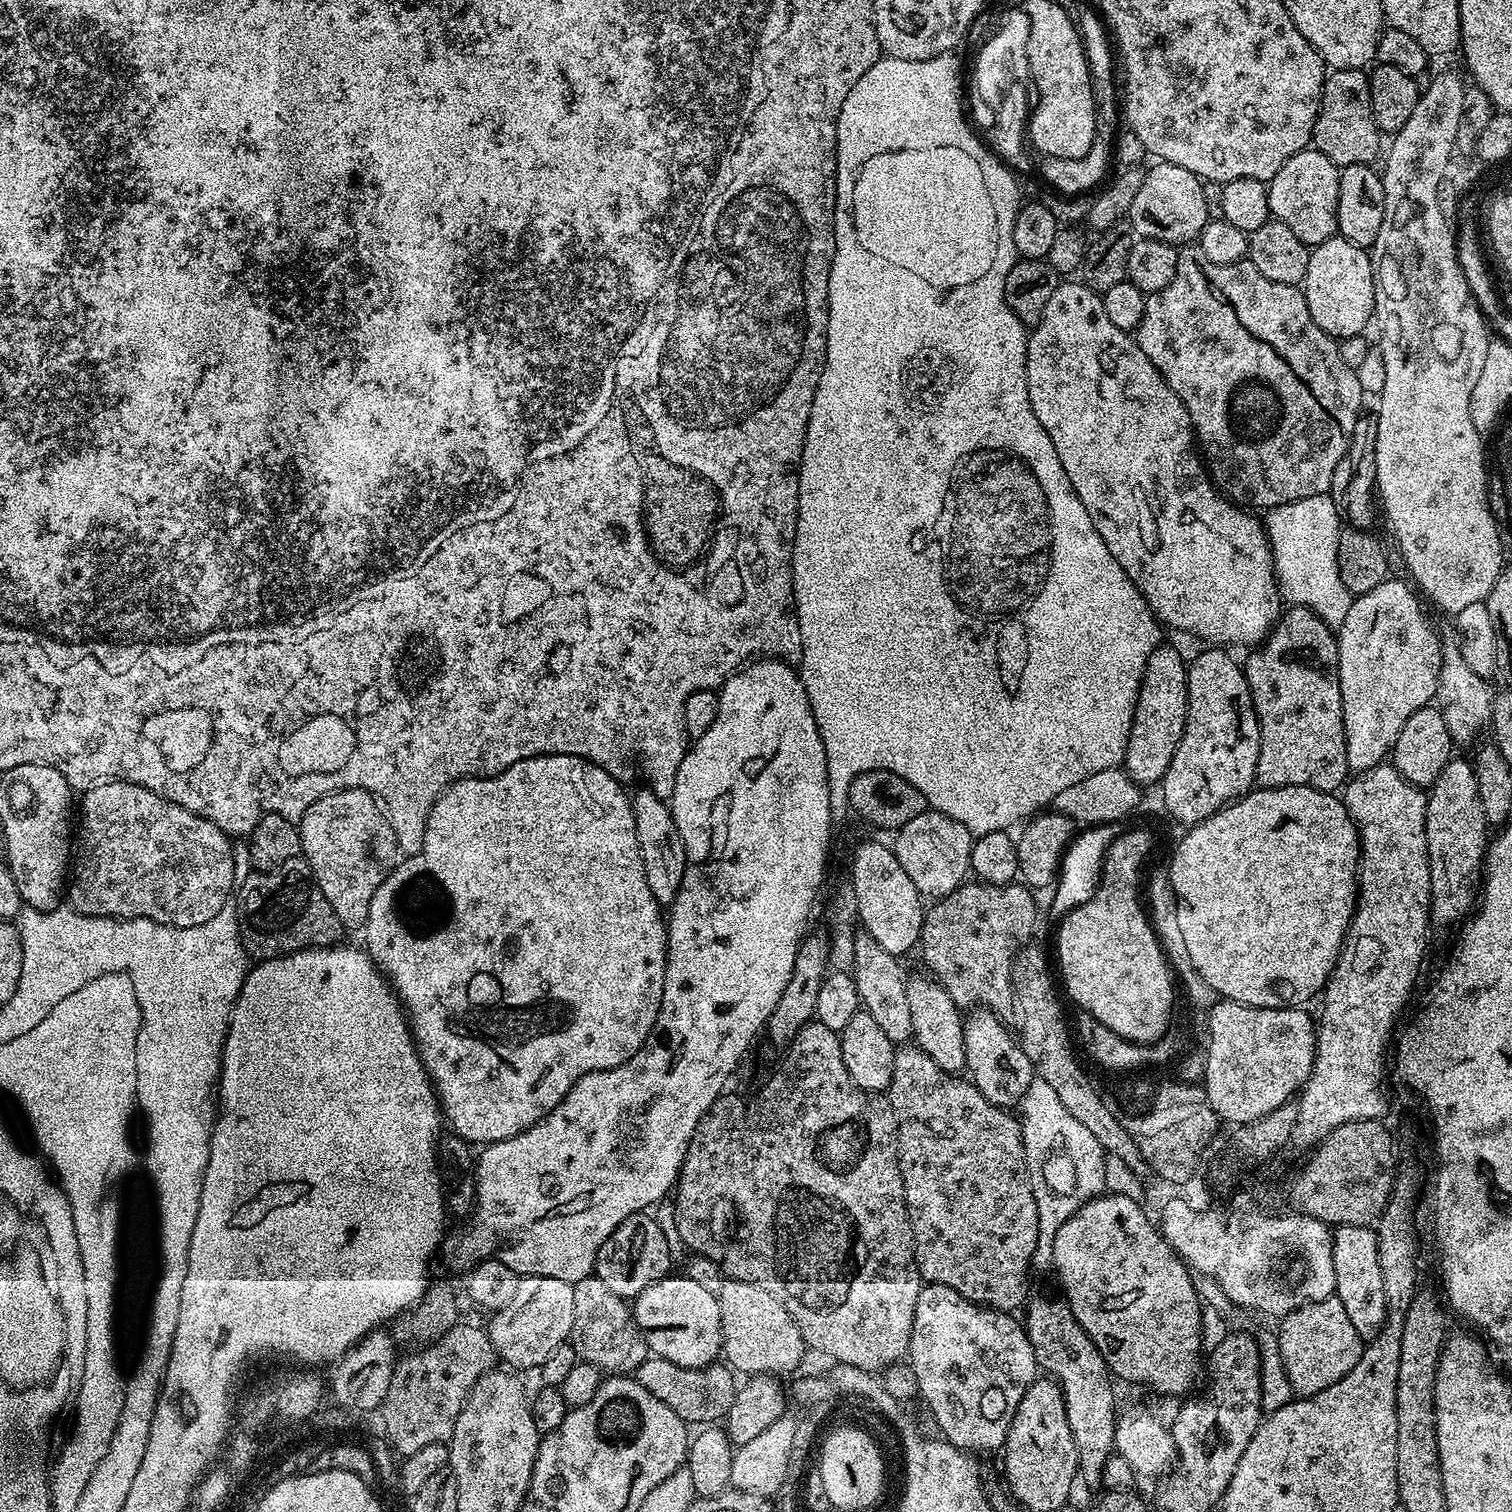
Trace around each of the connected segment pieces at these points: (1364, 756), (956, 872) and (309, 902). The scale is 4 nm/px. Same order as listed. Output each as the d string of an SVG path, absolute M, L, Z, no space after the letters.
M1407 579L1404 580L1383 580L1374 586L1374 590L1366 590L1366 594L1355 597L1350 611L1346 613L1346 622L1342 622L1336 632L1346 762L1356 774L1385 763L1410 714L1429 707L1436 699L1442 666L1442 636L1436 633L1431 618L1424 613L1425 601L1418 595L1417 589Z
M927 810L897 828L894 837L896 841L891 841L890 844L892 852L898 862L902 862L902 870L906 870L906 875L910 877L910 882L914 882L921 897L948 896L965 883L972 867L970 854L974 837L970 830L966 830L966 826L954 822L954 818L944 812Z
M302 858L268 872L249 871L239 881L234 907L244 951L256 962L300 952L304 948L331 948L341 943L340 935L346 932L338 914L334 914L330 902L326 902L326 894L318 890L310 866Z

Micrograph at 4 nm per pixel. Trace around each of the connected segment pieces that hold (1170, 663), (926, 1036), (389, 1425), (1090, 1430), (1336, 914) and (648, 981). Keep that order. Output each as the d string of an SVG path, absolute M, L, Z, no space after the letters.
M1161 642L1152 651L1144 667L1144 677L1140 683L1138 698L1134 706L1134 718L1130 726L1130 738L1126 742L1126 754L1122 767L1135 784L1141 786L1147 786L1147 784L1159 785L1163 781L1166 770L1174 758L1174 750L1178 750L1178 742L1182 742L1187 713L1188 664L1186 663L1186 656L1184 660L1183 654L1178 649L1171 648L1168 642Z
M924 976L911 977L906 990L906 998L910 1002L912 1040L915 1047L930 1054L930 1058L934 1058L934 1062L938 1062L942 1070L953 1074L963 1073L966 1062L966 1042L962 1009L952 1001L950 994L946 994L946 990L941 988L935 979Z
M467 1322L455 1324L442 1339L409 1352L412 1353L405 1360L397 1359L389 1389L378 1409L378 1415L384 1419L383 1435L392 1452L401 1457L451 1440L454 1422L458 1422L458 1414L464 1409L476 1380L493 1371L492 1363L498 1360L485 1329Z
M1029 1299L1028 1313L1022 1316L1024 1330L1034 1350L1034 1358L1041 1369L1055 1380L1062 1390L1066 1404L1066 1422L1074 1438L1078 1453L1078 1476L1088 1484L1099 1485L1103 1468L1114 1454L1116 1446L1116 1392L1112 1389L1114 1377L1098 1346L1090 1342L1086 1330L1078 1326L1067 1303L1047 1304L1044 1300Z
M1282 786L1281 788L1261 788L1249 790L1239 800L1233 800L1222 810L1210 814L1202 822L1191 825L1188 832L1176 844L1172 861L1168 864L1170 891L1184 896L1184 912L1180 912L1180 929L1187 943L1193 966L1198 975L1208 976L1208 984L1214 988L1217 997L1233 1000L1246 1007L1295 1008L1304 1006L1323 993L1330 974L1340 957L1344 945L1344 935L1356 913L1358 895L1358 869L1360 867L1360 831L1350 818L1347 806L1339 795L1314 790L1310 786Z
M535 756L514 762L514 766L502 770L497 776L458 780L455 784L449 784L434 802L426 822L426 834L422 838L422 848L418 850L418 854L404 856L397 863L395 870L388 875L386 882L382 882L382 886L378 886L378 890L374 890L374 898L370 898L370 914L362 929L362 937L364 936L365 940L363 943L366 945L368 957L384 973L388 983L392 985L393 992L399 996L401 1004L404 1005L408 1022L412 1026L412 1039L416 1042L416 1051L419 1052L420 1060L424 1064L428 1076L432 1079L432 1087L436 1089L447 1127L449 1124L452 1127L451 1131L467 1141L469 1145L493 1144L522 1134L527 1128L537 1124L546 1114L550 1114L550 1110L554 1110L554 1106L558 1106L558 1102L562 1102L562 1098L566 1098L566 1094L574 1086L574 1082L578 1082L578 1078L591 1072L601 1072L610 1070L614 1066L622 1066L622 1062L626 1062L630 1058L634 1058L634 1054L638 1054L638 1050L652 1032L654 1022L658 1018L658 1010L662 1006L662 990L664 989L666 962L668 961L668 925L662 906L654 898L654 894L650 890L650 882L646 878L644 859L640 853L640 843L636 833L636 810L630 796L624 793L624 788L625 785L621 781L606 774L606 770L602 770L599 764L591 764L589 760L583 760L577 756Z

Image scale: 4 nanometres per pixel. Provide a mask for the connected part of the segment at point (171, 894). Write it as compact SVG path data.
M106 780L103 784L94 784L83 793L83 796L84 805L81 808L79 805L78 808L78 851L71 861L70 879L66 884L66 900L75 912L81 912L84 916L113 916L115 920L146 918L159 924L181 928L182 926L202 926L202 922L210 922L210 918L214 918L218 910L229 907L230 897L233 895L234 885L238 880L236 863L232 857L233 841L227 832L214 826L214 822L170 802L156 792L133 784L130 780Z

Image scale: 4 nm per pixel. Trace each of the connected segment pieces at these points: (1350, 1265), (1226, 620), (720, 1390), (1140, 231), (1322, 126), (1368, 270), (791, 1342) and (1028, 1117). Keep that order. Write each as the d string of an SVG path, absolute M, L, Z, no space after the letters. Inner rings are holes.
M1339 1225L1332 1232L1332 1257L1336 1287L1334 1294L1342 1302L1350 1322L1354 1322L1354 1330L1360 1335L1361 1341L1370 1341L1378 1334L1387 1312L1375 1231L1368 1226Z
M1062 282L1050 294L1050 302L1046 302L1046 310L1042 318L1031 329L1028 337L1028 353L1026 354L1026 386L1030 390L1030 406L1034 406L1034 415L1050 434L1050 442L1054 442L1054 450L1058 450L1058 462L1062 462L1062 470L1066 470L1066 478L1070 478L1070 486L1078 494L1078 502L1086 506L1086 514L1090 514L1090 522L1094 522L1094 530L1106 542L1106 550L1114 554L1114 562L1126 570L1134 586L1146 598L1152 615L1160 621L1161 625L1177 628L1180 632L1189 632L1200 640L1208 640L1212 646L1232 646L1228 644L1248 644L1255 646L1272 630L1281 615L1282 597L1280 586L1276 578L1276 567L1272 564L1272 548L1268 544L1268 533L1265 525L1255 520L1251 511L1245 510L1241 505L1232 503L1223 495L1219 488L1212 483L1211 475L1198 451L1195 435L1192 431L1190 414L1170 390L1170 386L1162 378L1160 371L1142 354L1135 335L1118 330L1110 317L1106 315L1106 306L1101 293L1093 292L1087 284L1077 282L1068 284Z
M649 1355L636 1369L634 1379L646 1386L646 1390L650 1390L658 1402L666 1402L666 1406L670 1406L670 1410L674 1410L674 1414L678 1414L678 1418L682 1418L685 1424L712 1426L728 1415L736 1397L738 1384L732 1381L731 1375L733 1373L720 1362L706 1368L687 1368L674 1366L674 1362L666 1362L666 1358L661 1356Z
M1163 162L1153 165L1145 171L1142 187L1134 194L1126 219L1137 237L1177 246L1191 245L1209 222L1206 198L1203 197L1204 184L1200 177L1190 174L1190 170L1182 170L1182 166Z
M1338 68L1324 77L1312 144L1316 151L1326 154L1326 158L1330 158L1330 162L1334 162L1339 169L1355 164L1370 164L1382 152L1382 133L1374 122L1368 78L1369 73L1363 68Z
M1331 236L1309 251L1302 291L1306 306L1310 306L1310 318L1322 326L1327 336L1345 340L1361 335L1374 316L1375 289L1376 278L1372 274L1371 255L1345 236Z
M725 1279L721 1292L716 1294L716 1301L722 1356L737 1373L740 1371L753 1376L771 1374L780 1378L783 1372L792 1372L803 1362L806 1345L794 1318L790 1318L786 1306L782 1306L782 1302L778 1302L778 1298L772 1297L767 1290L762 1290L762 1286Z
M1033 1078L1026 1094L1018 1102L1018 1119L1026 1162L1028 1163L1028 1181L1038 1206L1038 1242L1032 1255L1032 1263L1038 1269L1048 1268L1052 1258L1052 1247L1058 1230L1087 1200L1101 1195L1105 1191L1104 1179L1108 1172L1104 1169L1106 1153L1104 1147L1062 1106L1058 1093L1039 1078Z

